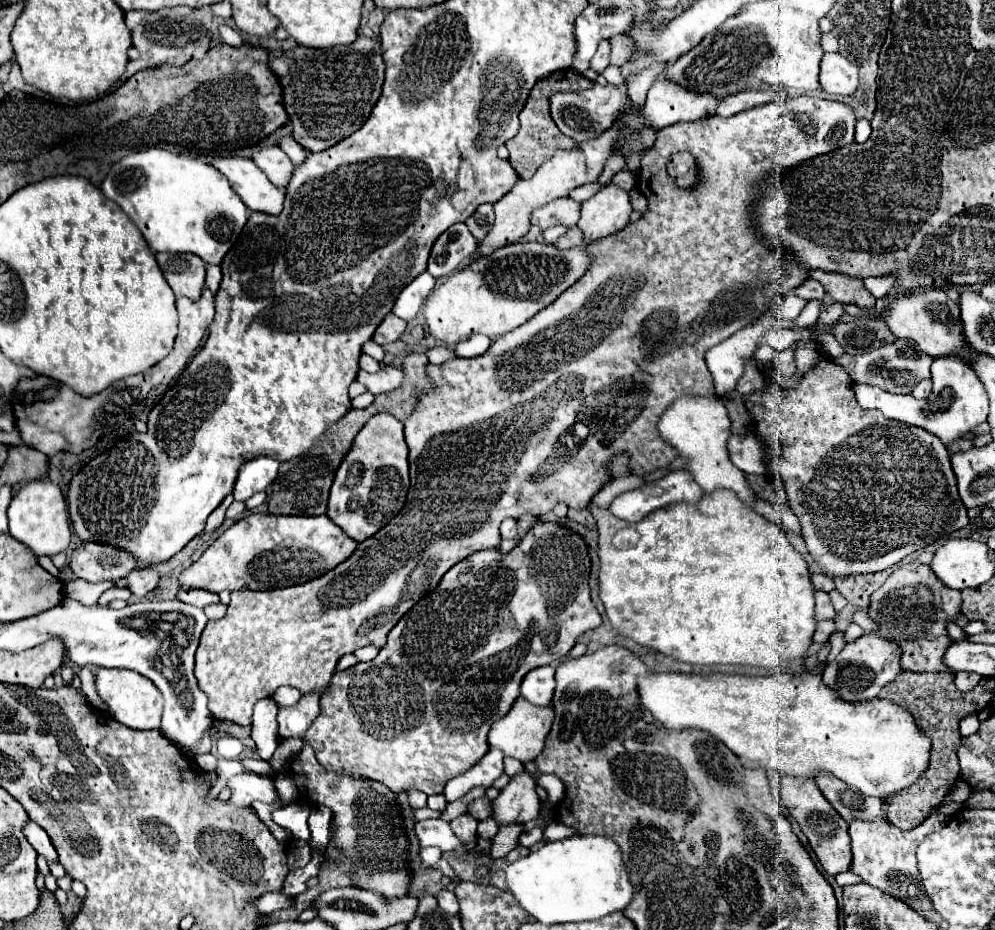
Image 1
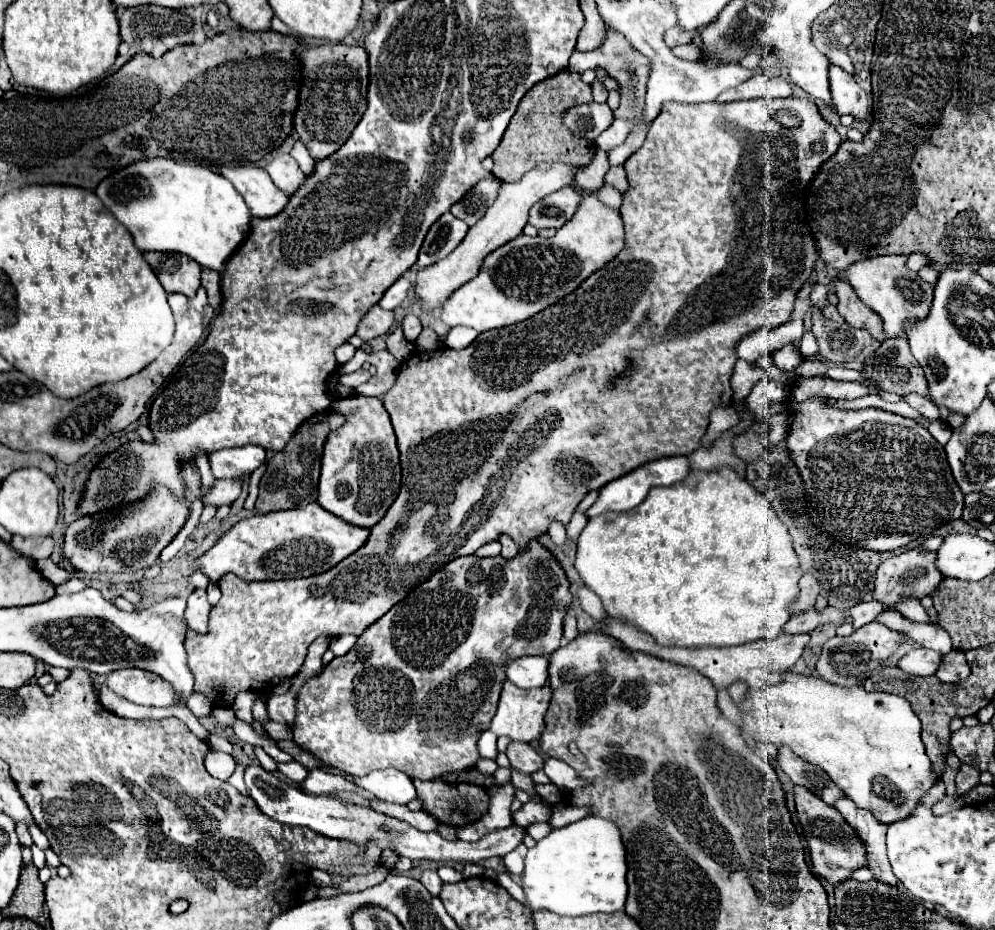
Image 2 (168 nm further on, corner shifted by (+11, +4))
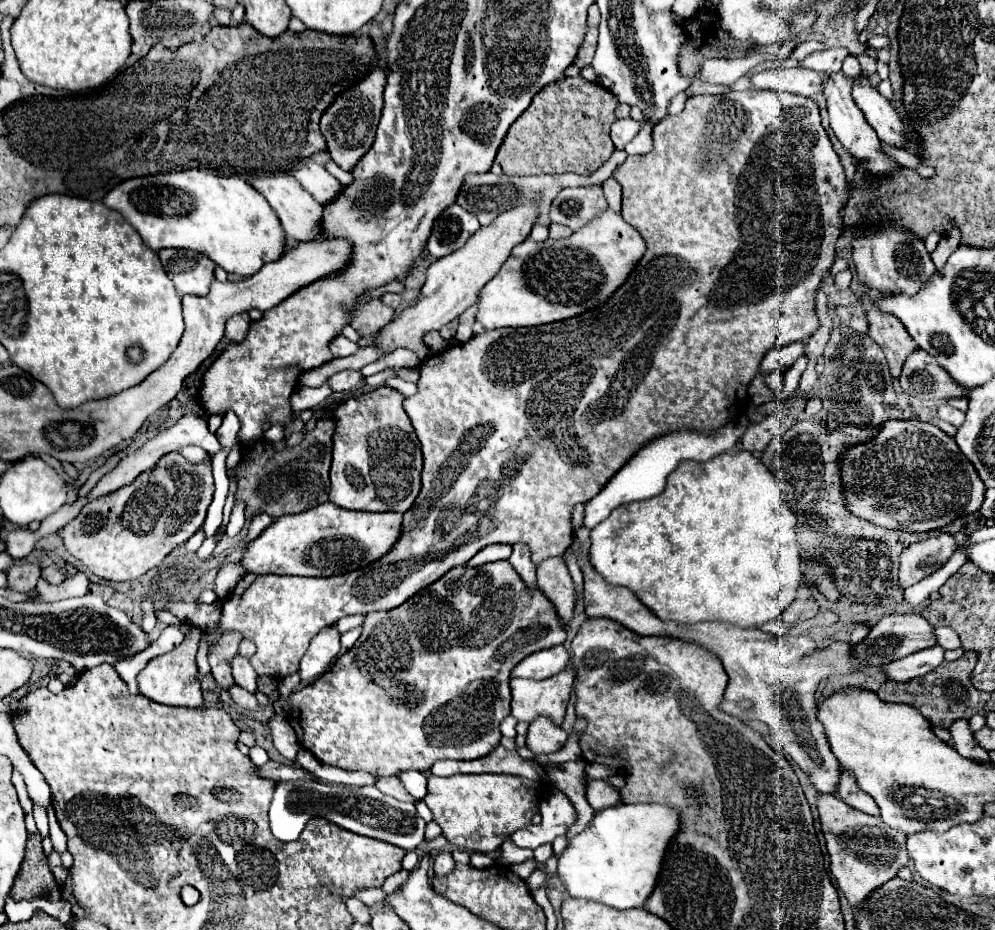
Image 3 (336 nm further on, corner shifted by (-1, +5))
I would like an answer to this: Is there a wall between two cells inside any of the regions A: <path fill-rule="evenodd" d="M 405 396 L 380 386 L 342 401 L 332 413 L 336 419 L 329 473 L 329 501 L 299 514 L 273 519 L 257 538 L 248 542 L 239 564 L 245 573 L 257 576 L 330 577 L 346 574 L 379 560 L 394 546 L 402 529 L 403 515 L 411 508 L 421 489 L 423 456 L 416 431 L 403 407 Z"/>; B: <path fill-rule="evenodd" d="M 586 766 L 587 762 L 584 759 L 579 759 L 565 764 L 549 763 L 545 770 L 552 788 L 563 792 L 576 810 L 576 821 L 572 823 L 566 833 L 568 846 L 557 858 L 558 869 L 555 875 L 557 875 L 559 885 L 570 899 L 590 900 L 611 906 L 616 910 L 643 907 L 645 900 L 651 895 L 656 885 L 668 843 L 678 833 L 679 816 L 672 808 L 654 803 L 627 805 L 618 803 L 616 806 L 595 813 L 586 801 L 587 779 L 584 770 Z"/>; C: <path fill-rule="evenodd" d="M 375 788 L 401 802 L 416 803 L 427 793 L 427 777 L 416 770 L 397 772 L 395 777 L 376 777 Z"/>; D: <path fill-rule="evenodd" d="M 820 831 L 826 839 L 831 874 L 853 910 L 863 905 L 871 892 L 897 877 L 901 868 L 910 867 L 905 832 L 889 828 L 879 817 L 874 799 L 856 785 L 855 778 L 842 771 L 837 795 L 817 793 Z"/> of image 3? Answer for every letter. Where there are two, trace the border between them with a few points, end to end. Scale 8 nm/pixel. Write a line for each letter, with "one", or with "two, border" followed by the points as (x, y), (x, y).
A: two, border (328, 501), (332, 501), (346, 509), (375, 512), (393, 511), (403, 514)
B: two, border (595, 813), (583, 829), (568, 841)
C: two, border (394, 777), (405, 789), (417, 800)
D: two, border (836, 796), (849, 805), (878, 817)

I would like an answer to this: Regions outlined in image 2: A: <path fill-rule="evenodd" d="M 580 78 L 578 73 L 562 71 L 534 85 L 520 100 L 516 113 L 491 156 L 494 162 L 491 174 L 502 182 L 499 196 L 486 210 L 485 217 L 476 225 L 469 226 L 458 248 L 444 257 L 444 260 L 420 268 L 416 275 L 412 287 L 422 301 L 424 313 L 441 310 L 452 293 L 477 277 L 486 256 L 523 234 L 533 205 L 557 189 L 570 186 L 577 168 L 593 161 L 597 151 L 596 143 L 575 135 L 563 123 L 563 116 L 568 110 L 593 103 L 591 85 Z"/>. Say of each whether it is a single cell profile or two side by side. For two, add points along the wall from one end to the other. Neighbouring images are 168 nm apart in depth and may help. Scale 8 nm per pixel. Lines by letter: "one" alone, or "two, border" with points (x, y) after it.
A: two, border (576, 168), (559, 162), (539, 163), (517, 180), (502, 182)

